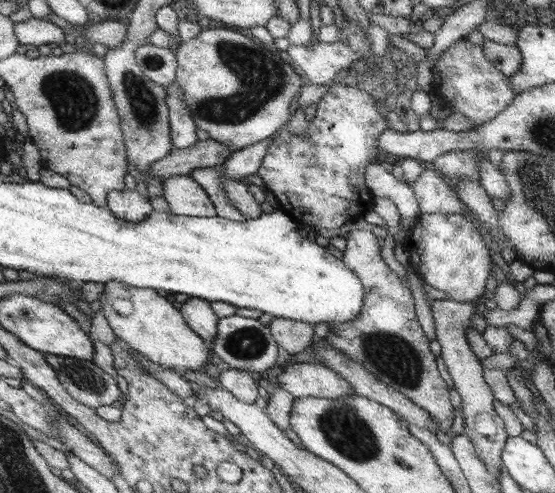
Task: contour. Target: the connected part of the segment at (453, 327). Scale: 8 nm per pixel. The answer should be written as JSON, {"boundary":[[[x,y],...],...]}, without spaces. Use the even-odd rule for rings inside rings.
{"boundary":[[[433,300],[431,312],[435,321],[436,331],[432,334],[441,344],[441,358],[447,375],[452,381],[456,392],[462,398],[462,412],[465,419],[464,433],[474,444],[474,450],[478,458],[484,462],[486,471],[498,477],[503,468],[502,450],[506,444],[507,438],[504,421],[500,419],[496,409],[494,409],[495,396],[492,389],[486,384],[482,363],[472,352],[467,341],[466,322],[470,320],[471,315],[477,313],[474,304],[460,304],[459,302],[447,300]]]}

